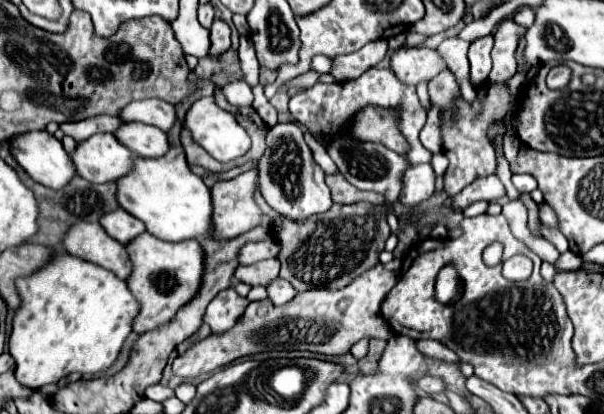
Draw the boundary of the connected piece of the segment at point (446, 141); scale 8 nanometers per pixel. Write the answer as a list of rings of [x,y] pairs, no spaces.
[[[442,71],[440,75],[436,75],[430,81],[428,93],[430,93],[430,101],[434,105],[440,105],[440,109],[442,109],[442,119],[444,119],[442,147],[444,147],[444,155],[450,161],[446,175],[444,175],[444,191],[450,197],[454,197],[466,185],[470,185],[474,179],[486,177],[496,171],[496,155],[494,155],[494,147],[488,139],[488,129],[494,121],[504,119],[504,115],[508,113],[514,99],[504,91],[490,91],[484,99],[476,97],[472,103],[468,103],[468,101],[464,101],[464,97],[460,93],[460,85],[450,71]]]

